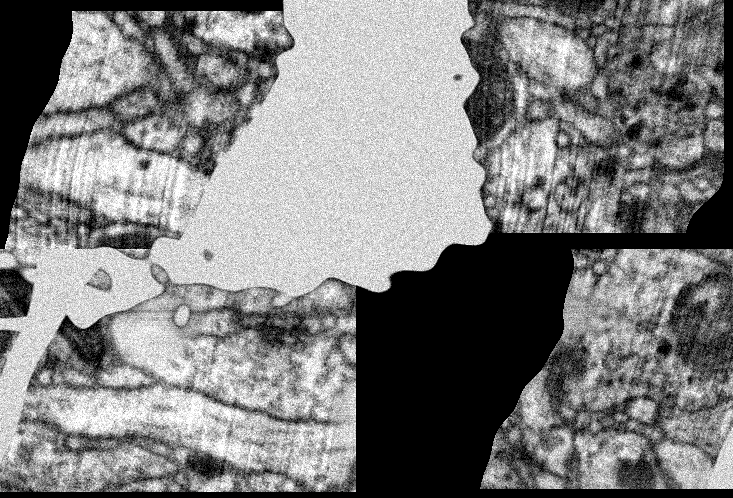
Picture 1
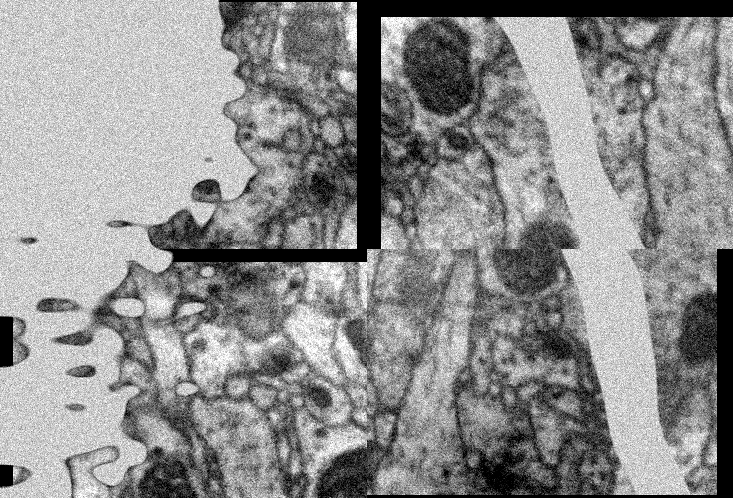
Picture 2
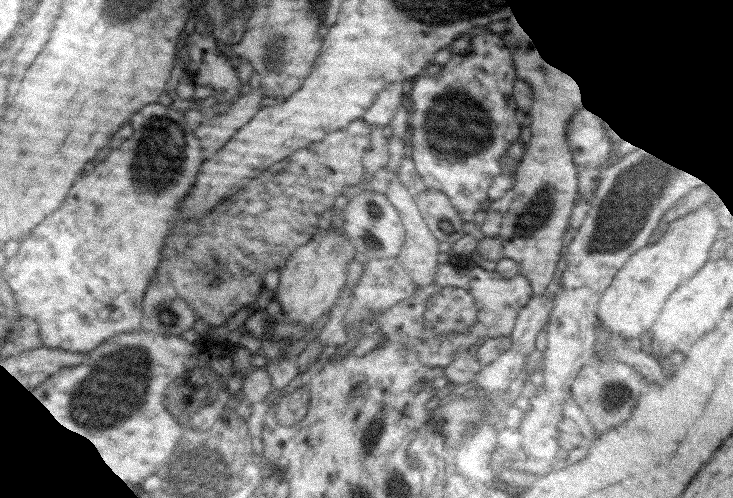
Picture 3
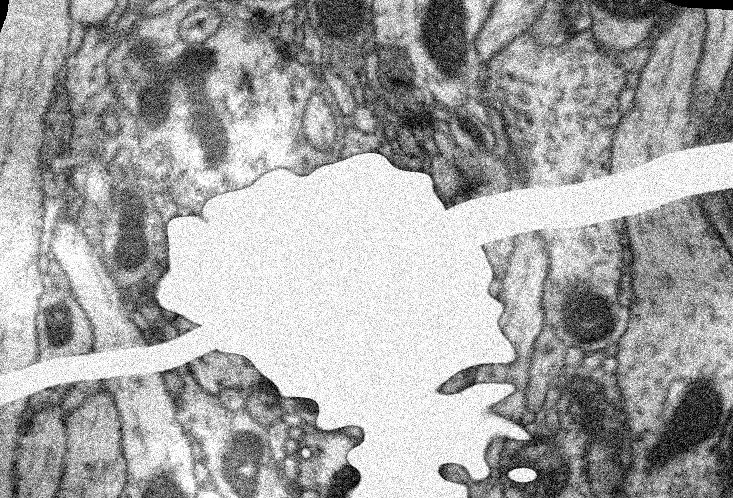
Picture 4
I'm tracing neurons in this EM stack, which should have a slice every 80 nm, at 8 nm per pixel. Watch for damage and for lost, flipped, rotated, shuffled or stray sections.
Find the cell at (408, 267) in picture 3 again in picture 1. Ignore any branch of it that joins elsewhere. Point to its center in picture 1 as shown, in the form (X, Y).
(693, 469)

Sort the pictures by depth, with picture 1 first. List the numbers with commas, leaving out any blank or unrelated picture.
1, 4, 3, 2

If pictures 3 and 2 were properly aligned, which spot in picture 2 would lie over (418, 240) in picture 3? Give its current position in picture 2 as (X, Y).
(327, 360)

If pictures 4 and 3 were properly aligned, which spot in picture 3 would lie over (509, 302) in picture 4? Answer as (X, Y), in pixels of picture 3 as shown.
(215, 198)

